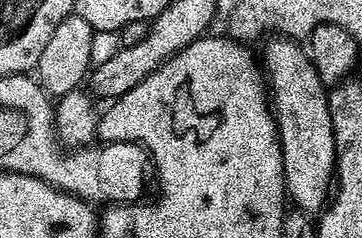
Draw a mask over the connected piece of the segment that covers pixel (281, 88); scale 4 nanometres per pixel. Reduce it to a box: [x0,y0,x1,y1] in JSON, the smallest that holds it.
[260,38,334,213]

